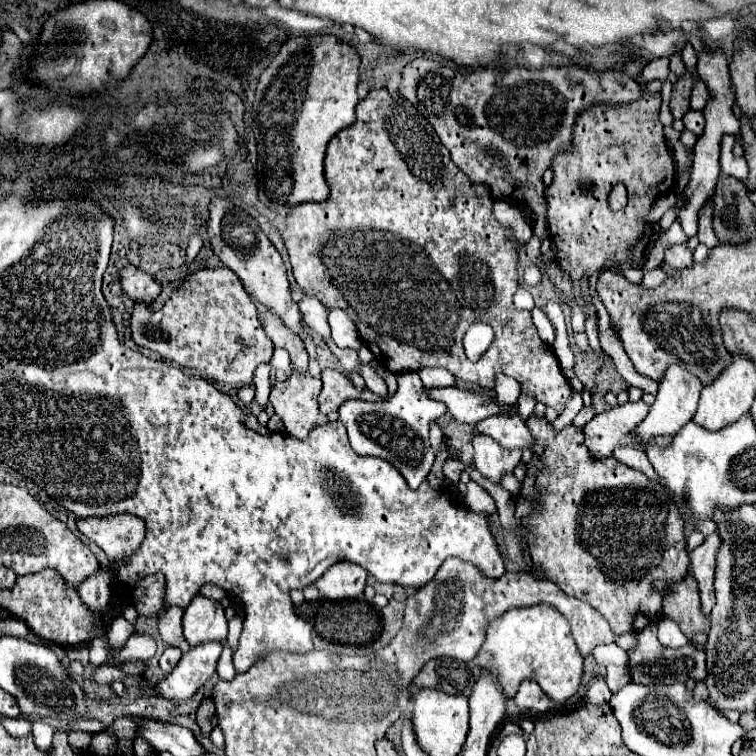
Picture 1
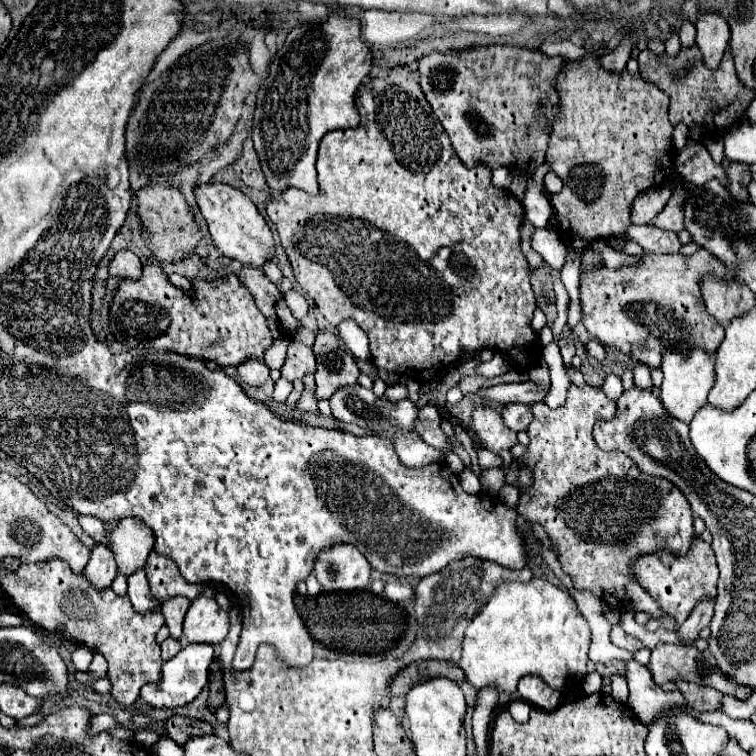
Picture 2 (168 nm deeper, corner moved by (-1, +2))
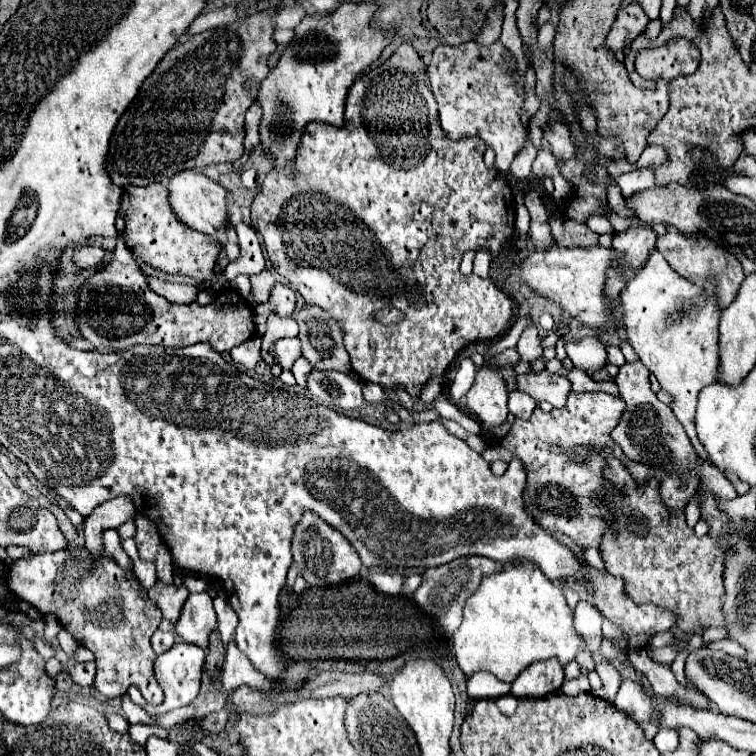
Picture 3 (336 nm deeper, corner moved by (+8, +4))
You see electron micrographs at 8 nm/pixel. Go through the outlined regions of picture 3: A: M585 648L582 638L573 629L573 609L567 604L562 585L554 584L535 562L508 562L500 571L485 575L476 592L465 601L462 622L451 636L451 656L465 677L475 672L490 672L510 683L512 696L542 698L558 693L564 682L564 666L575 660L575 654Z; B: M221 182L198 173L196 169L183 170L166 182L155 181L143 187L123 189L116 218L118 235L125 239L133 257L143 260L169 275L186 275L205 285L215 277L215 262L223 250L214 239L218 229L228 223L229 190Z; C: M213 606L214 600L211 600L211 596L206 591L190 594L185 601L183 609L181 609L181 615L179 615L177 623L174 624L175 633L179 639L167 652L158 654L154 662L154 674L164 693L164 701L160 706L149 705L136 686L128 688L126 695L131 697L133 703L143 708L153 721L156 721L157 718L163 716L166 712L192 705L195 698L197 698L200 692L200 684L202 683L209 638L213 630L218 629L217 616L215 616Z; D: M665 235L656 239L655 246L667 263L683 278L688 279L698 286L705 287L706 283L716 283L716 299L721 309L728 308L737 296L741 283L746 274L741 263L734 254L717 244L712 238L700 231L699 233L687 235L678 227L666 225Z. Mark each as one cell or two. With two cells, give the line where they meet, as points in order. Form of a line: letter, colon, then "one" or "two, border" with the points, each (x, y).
A: two, border (563, 666), (555, 657), (534, 661), (510, 683)
B: two, border (165, 182), (169, 208), (174, 215), (190, 228), (213, 237)
C: two, border (178, 639), (198, 645), (205, 651)
D: one

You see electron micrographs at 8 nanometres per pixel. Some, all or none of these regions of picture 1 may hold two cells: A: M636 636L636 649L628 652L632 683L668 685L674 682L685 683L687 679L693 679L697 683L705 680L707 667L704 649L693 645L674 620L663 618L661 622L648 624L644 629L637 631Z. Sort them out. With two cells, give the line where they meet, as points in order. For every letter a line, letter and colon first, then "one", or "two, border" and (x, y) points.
A: two, border (657, 623), (655, 637), (663, 645), (681, 646), (690, 642)

